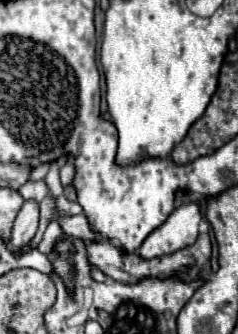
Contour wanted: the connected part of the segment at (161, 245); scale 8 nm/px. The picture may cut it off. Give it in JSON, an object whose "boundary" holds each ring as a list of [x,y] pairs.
{"boundary":[[[196,202],[176,206],[168,220],[142,242],[138,254],[142,254],[142,258],[158,258],[194,244],[200,234],[198,226],[202,218],[202,208]]]}

